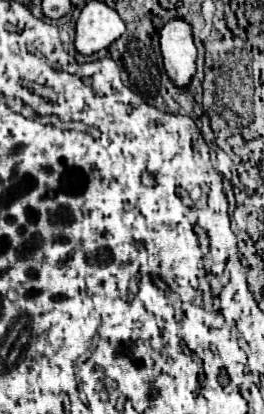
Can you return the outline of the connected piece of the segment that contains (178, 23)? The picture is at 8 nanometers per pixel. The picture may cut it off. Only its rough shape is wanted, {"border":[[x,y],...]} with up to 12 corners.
{"border":[[182,18],[162,28],[162,56],[176,86],[196,72],[192,28]]}

